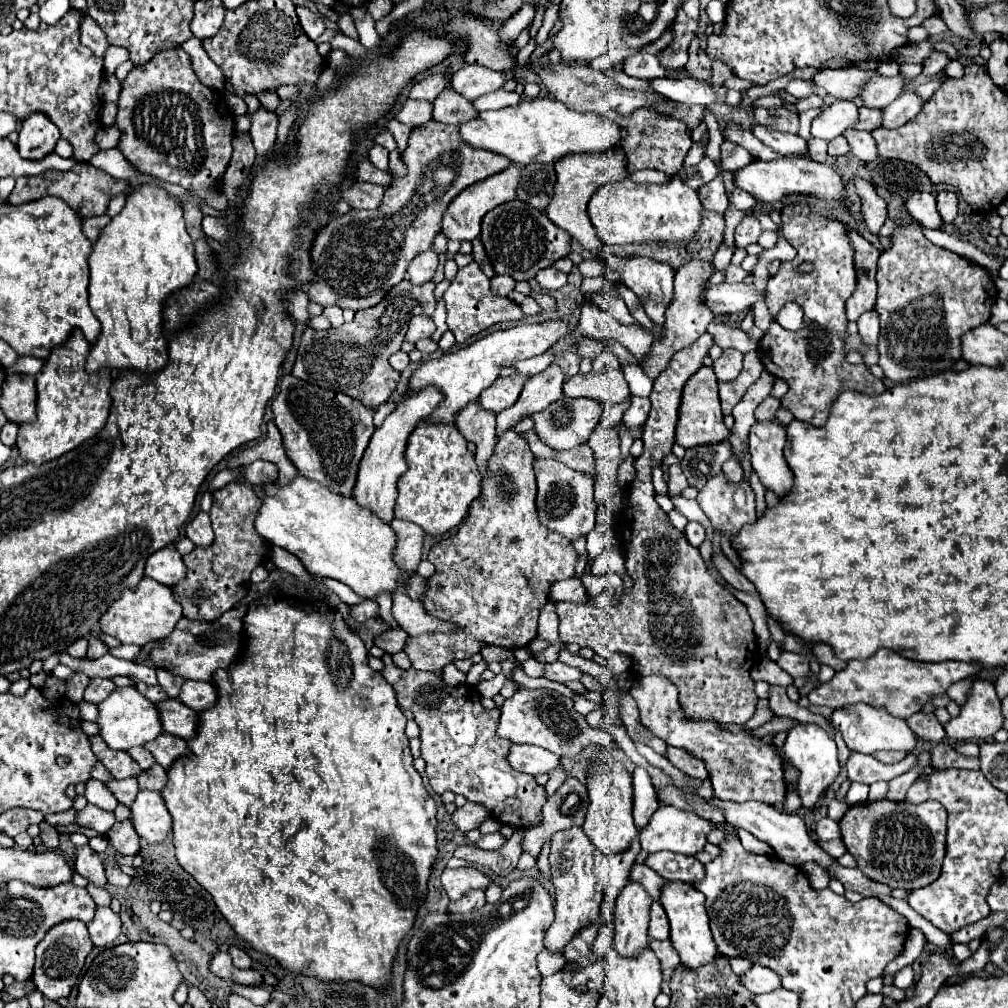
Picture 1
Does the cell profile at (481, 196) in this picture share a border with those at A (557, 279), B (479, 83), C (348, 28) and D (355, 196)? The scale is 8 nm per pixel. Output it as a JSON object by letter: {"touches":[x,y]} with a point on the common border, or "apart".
{"A":"apart","B":"apart","C":"apart","D":"apart"}

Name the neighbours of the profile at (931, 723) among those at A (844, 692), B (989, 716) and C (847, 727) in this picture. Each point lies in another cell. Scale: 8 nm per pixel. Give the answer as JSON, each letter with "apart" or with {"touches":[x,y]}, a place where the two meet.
{"A":{"touches":[912,714]},"B":{"touches":[945,732]},"C":{"touches":[911,728]}}

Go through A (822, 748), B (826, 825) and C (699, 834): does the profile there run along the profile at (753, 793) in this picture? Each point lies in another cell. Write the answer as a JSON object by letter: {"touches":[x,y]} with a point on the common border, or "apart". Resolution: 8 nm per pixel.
{"A":{"touches":[780,756]},"B":"apart","C":"apart"}

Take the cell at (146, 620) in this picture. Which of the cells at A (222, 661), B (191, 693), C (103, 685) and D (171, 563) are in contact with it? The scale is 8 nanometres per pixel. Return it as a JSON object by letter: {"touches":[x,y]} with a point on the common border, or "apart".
{"A":{"touches":[169,633]},"B":"apart","C":"apart","D":{"touches":[156,581]}}

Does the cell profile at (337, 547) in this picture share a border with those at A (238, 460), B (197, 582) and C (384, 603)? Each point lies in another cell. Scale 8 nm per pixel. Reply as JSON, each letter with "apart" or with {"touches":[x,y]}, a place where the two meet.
{"A":{"touches":[285,483]},"B":{"touches":[254,526]},"C":{"touches":[382,592]}}

